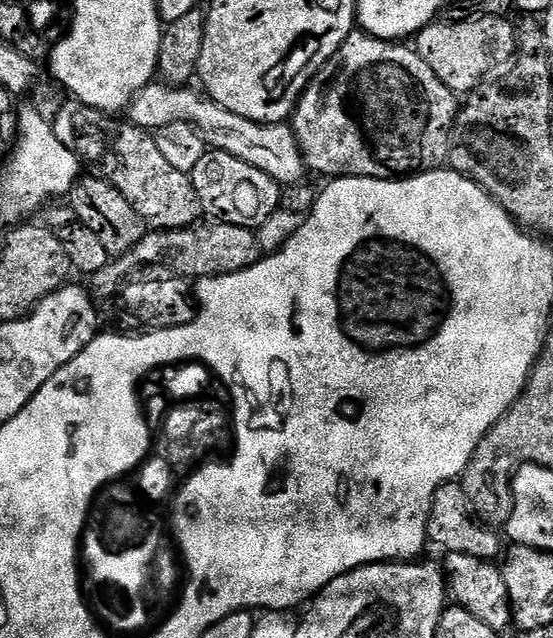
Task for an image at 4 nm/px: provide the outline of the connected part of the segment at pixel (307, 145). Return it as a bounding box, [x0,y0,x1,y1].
[290,32,458,180]

